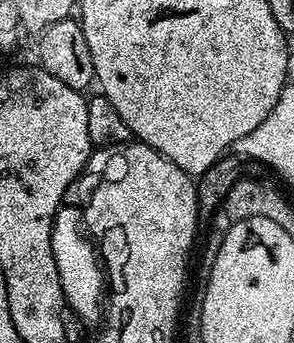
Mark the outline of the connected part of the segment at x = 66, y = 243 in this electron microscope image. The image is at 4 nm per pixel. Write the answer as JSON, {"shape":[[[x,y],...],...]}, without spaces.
{"shape":[[[65,203],[54,215],[50,247],[54,263],[58,267],[58,279],[62,283],[67,308],[72,309],[84,321],[99,322],[102,302],[106,297],[106,273],[98,256],[98,250],[90,240],[84,226],[84,210],[79,204]]]}

